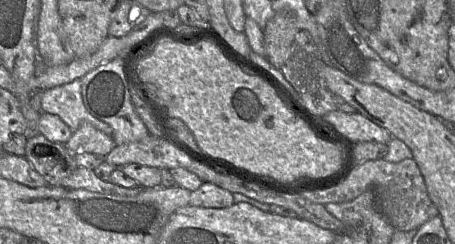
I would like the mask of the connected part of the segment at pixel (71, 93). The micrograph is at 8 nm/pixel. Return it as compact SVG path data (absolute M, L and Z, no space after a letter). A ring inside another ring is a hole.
M81 79L43 91L41 112L59 116L75 132L83 122L88 122L96 129L112 136L112 128L107 123L90 114L84 104L81 93Z

